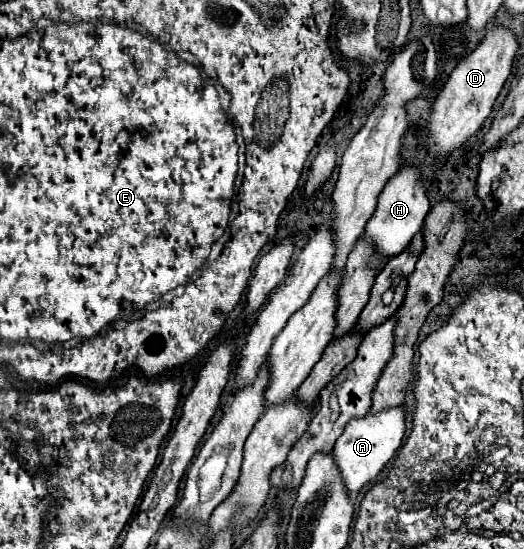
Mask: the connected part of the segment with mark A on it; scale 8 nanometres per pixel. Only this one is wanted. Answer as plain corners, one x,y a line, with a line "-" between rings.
392,406
392,410
382,410
378,414
366,414
362,418
352,418
346,426
346,432
338,438
334,446
336,464
342,472
344,484
348,492
360,490
364,484
372,482
386,462
396,454
396,450
402,446
402,438
406,432
406,410
404,406

